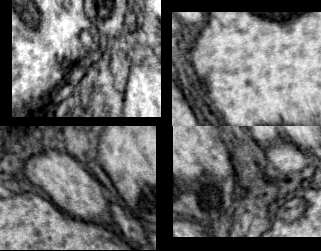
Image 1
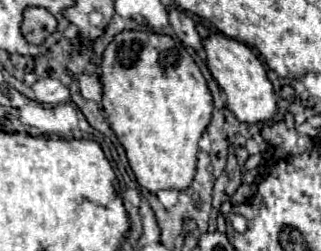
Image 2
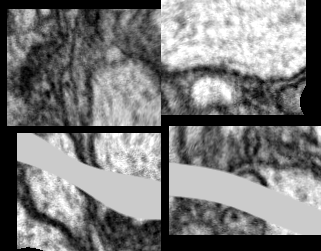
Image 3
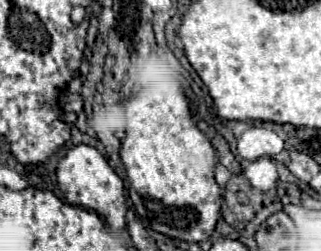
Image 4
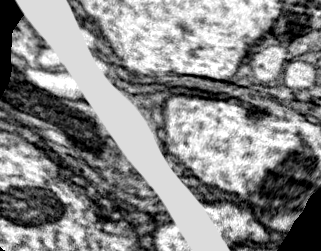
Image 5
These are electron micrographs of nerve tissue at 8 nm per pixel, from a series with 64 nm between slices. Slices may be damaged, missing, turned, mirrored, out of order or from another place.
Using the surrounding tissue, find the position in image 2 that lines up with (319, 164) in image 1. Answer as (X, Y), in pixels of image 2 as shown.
(19, 89)

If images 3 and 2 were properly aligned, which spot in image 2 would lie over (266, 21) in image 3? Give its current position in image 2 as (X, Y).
(9, 209)

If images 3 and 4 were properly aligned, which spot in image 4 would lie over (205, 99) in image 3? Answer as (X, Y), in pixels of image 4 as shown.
(254, 148)

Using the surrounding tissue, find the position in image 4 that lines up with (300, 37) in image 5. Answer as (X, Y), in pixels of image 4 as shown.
(296, 156)

